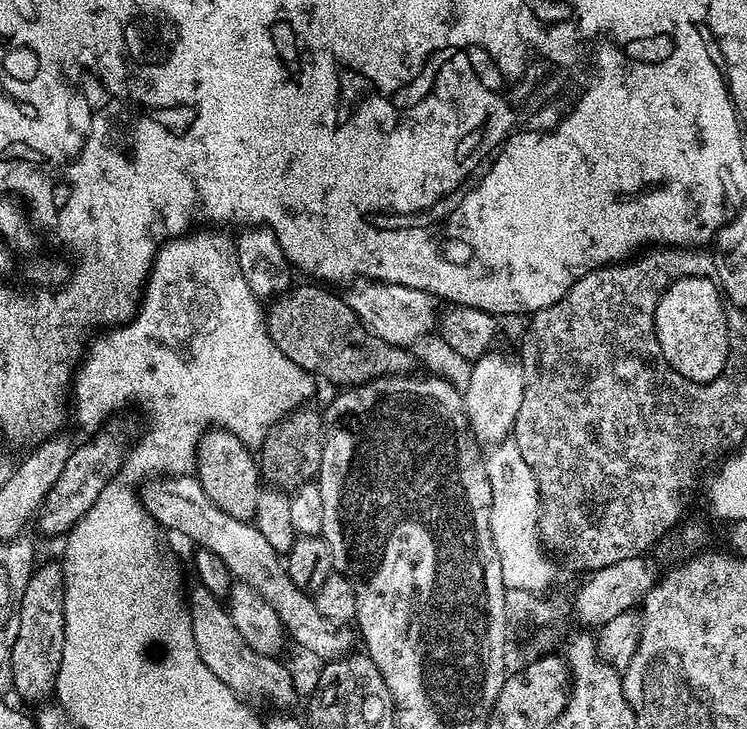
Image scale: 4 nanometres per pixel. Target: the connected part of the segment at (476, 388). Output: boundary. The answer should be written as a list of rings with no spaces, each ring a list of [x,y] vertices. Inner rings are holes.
[[[491,350],[471,365],[468,385],[463,385],[464,409],[468,415],[469,429],[477,441],[504,442],[511,437],[518,409],[522,406],[524,368],[519,359],[503,356]]]

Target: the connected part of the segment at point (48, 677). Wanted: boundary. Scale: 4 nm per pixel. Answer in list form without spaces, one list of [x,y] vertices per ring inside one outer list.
[[[59,563],[42,564],[33,567],[30,582],[26,582],[26,594],[22,594],[22,606],[20,607],[18,638],[14,638],[12,647],[11,691],[17,692],[22,699],[29,700],[32,706],[47,701],[55,693],[56,679],[64,649],[64,569]]]

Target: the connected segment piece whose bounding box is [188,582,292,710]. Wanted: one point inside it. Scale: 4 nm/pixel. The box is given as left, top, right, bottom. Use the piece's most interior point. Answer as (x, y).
(254, 678)

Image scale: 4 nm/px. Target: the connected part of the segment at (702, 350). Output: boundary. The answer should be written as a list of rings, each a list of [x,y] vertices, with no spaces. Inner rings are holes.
[[[704,276],[673,279],[655,308],[655,337],[669,368],[694,384],[708,384],[724,372],[729,354],[727,307],[719,285]]]

